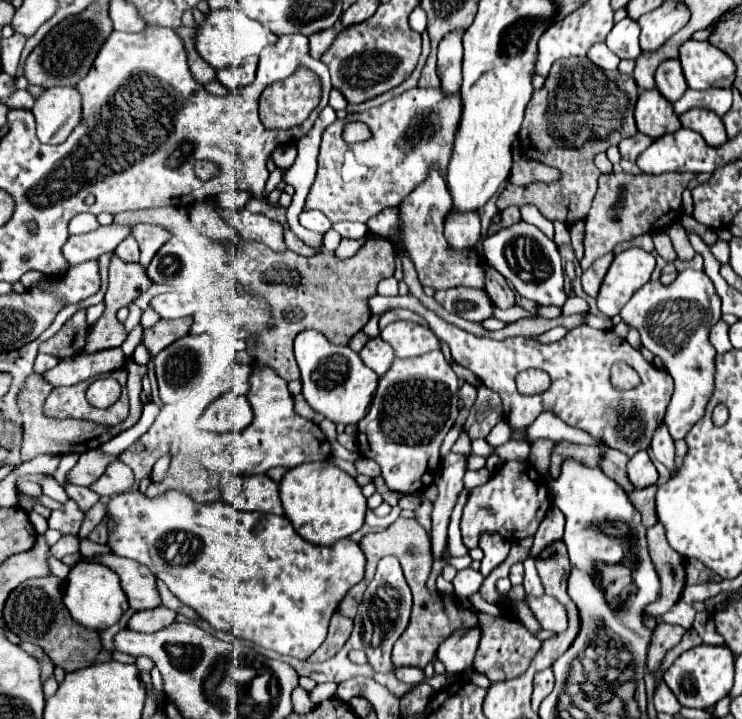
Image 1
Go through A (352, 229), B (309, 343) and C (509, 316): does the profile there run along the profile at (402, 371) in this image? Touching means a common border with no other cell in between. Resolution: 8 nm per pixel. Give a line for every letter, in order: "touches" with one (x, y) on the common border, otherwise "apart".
A: apart
B: touches (371, 399)
C: apart

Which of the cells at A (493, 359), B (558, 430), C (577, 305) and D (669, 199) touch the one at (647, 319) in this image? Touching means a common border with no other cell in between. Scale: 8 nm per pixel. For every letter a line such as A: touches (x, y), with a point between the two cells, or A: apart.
A: touches (672, 392)
B: apart
C: apart
D: apart

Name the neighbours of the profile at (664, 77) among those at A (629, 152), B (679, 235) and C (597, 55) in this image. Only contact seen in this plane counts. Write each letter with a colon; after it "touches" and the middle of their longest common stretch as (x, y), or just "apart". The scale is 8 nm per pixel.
A: apart
B: apart
C: apart

